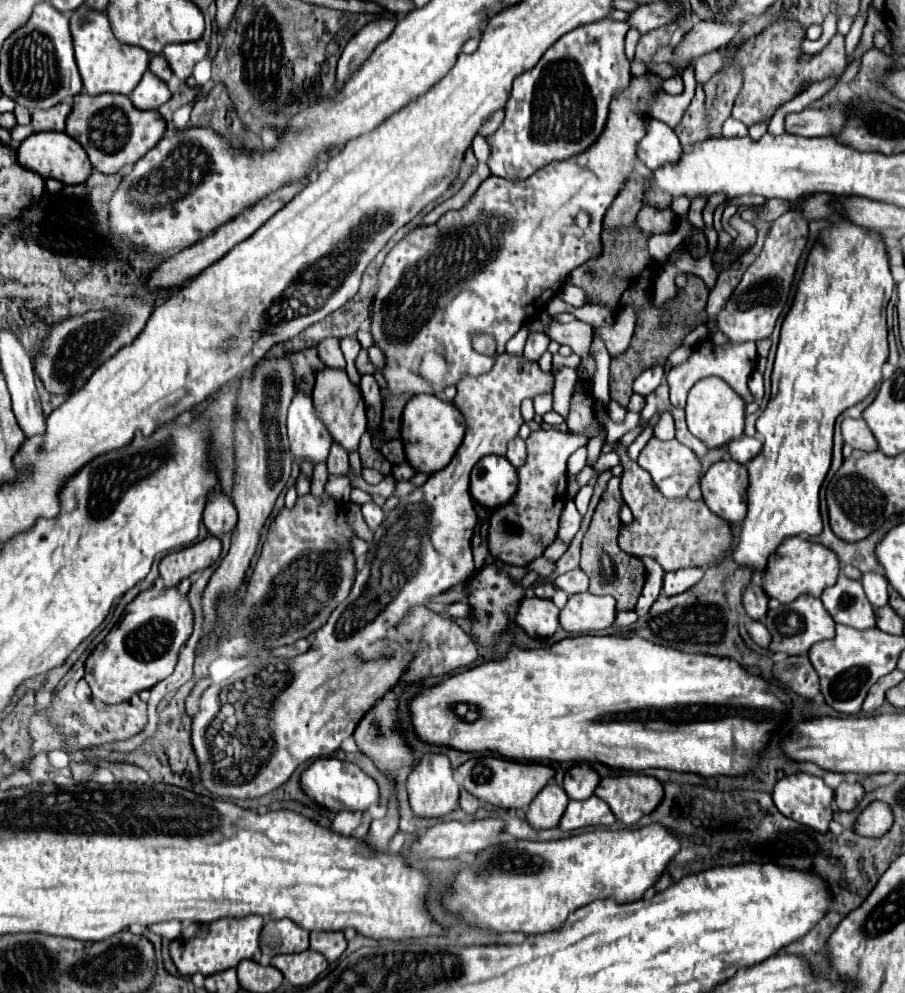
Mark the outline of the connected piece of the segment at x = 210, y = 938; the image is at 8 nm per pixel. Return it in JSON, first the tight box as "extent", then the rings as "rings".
{"extent":[169,916,263,976],"rings":[[[243,916],[243,918],[221,918],[209,924],[185,924],[183,934],[171,942],[169,952],[183,976],[191,976],[201,972],[203,976],[211,976],[229,968],[235,968],[241,960],[261,960],[259,950],[259,934],[263,928],[261,916]]]}

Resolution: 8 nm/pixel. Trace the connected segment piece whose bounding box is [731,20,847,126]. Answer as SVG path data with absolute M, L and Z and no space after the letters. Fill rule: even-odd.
M779 20L767 26L757 38L745 40L745 92L739 92L733 104L731 116L741 120L745 126L769 120L779 106L793 100L797 94L807 90L813 82L821 82L827 76L841 76L847 60L843 48L843 36L837 32L829 44L803 60L801 44L805 40L805 28L793 20Z

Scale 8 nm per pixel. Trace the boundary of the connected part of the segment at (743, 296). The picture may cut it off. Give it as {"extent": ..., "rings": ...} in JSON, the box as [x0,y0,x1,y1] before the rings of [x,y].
{"extent":[717,208,807,344],"rings":[[[797,208],[785,212],[781,218],[773,222],[759,258],[747,268],[727,306],[717,318],[717,328],[727,336],[731,344],[757,342],[771,336],[775,322],[787,302],[791,282],[797,270],[797,260],[807,244],[807,232],[807,222]]]}

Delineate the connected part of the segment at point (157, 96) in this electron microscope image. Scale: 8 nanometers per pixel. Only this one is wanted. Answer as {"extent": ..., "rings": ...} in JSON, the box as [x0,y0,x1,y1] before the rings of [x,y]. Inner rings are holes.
{"extent":[129,72,171,110],"rings":[[[145,72],[129,98],[139,110],[157,110],[171,98],[171,92],[163,80],[151,72]]]}

